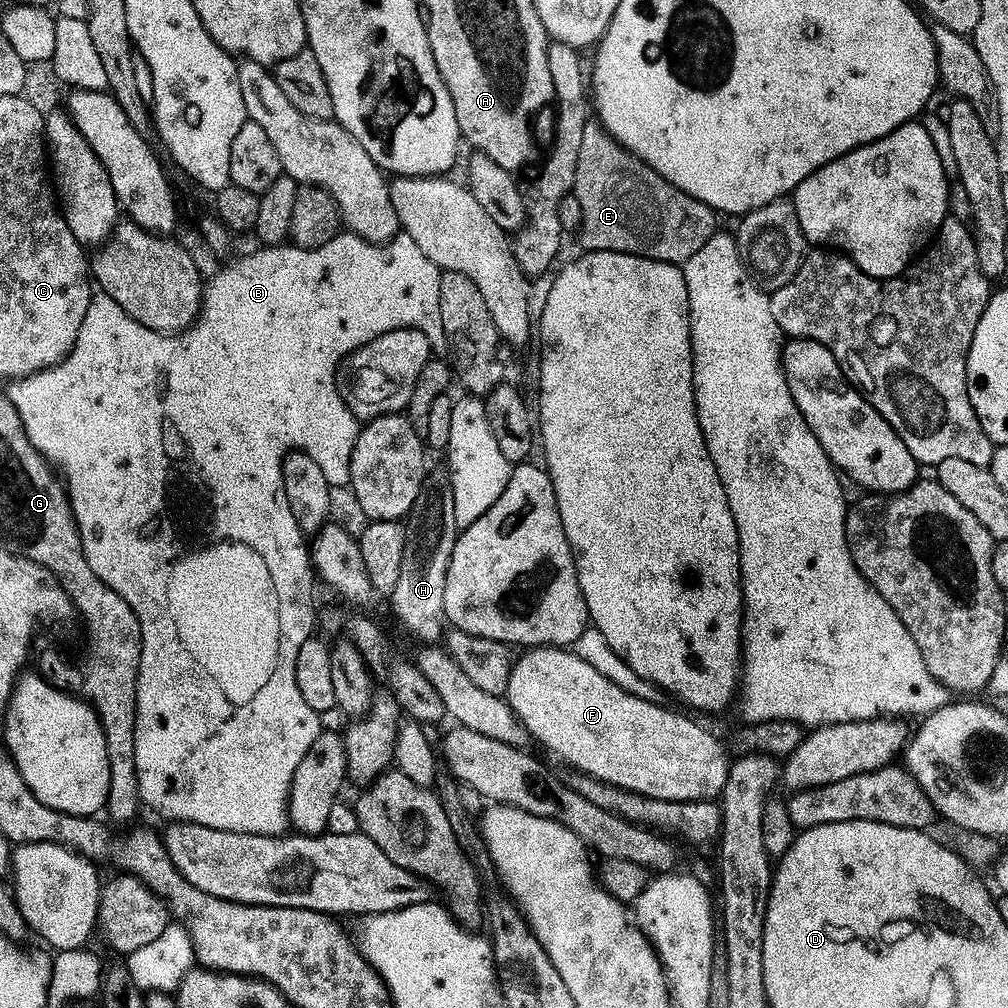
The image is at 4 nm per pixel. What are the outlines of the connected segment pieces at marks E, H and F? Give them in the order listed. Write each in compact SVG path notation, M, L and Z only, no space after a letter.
M589 122L582 135L579 147L574 200L580 207L581 249L590 252L625 252L631 256L645 256L667 264L683 266L711 236L718 231L717 213L710 206L698 202L690 194L678 190L662 174L658 174L646 162L632 152L627 152L598 122Z
M429 471L425 475L424 485L420 487L412 511L406 517L404 533L402 574L398 574L398 582L390 597L392 612L406 631L424 640L420 642L436 642L446 628L446 574L450 570L458 535L454 518L454 490L447 471Z
M536 646L525 652L528 653L521 660L519 657L513 663L512 673L508 679L506 699L512 708L512 713L524 723L529 737L535 743L537 740L538 743L549 748L554 755L561 756L566 763L573 764L576 767L573 769L577 773L592 776L596 780L604 780L615 788L624 788L628 792L637 792L655 800L712 800L719 797L720 791L726 786L726 774L730 763L725 741L723 744L714 733L707 732L698 721L691 720L690 717L683 716L682 713L675 712L672 708L663 708L656 700L643 700L626 690L622 690L622 686L610 682L610 678L606 678L606 674L598 674L598 670L594 670L594 666L590 666L590 662L582 662L582 658L578 658L575 651L565 650L560 646Z

